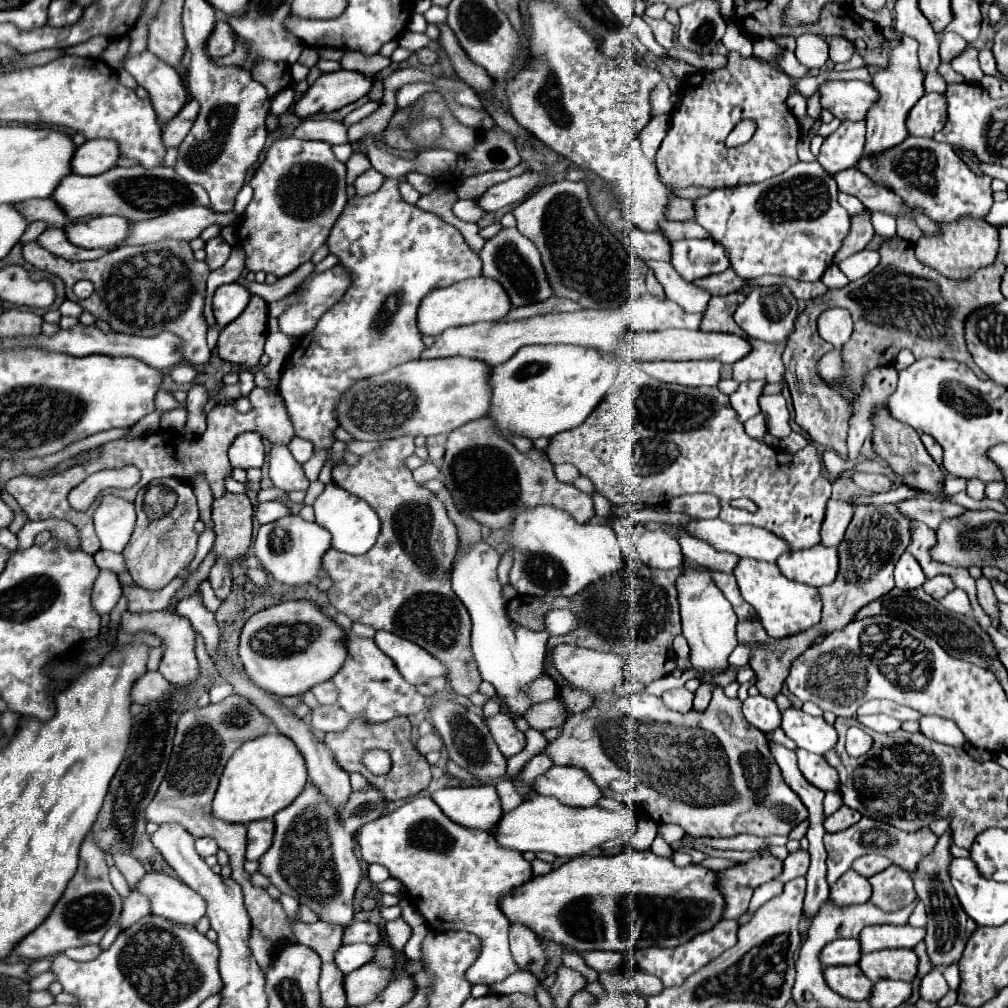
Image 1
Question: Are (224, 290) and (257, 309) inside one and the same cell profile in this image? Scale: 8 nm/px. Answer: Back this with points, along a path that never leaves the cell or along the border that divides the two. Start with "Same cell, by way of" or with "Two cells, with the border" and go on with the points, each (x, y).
Two cells, with the border (220, 330), (223, 330), (231, 321), (234, 321), (243, 313), (252, 295)

